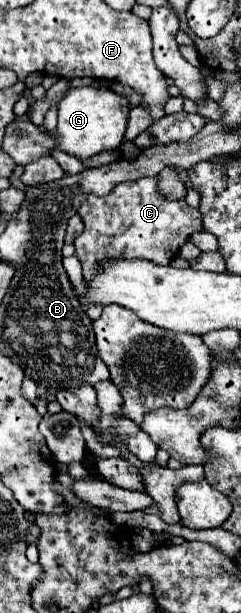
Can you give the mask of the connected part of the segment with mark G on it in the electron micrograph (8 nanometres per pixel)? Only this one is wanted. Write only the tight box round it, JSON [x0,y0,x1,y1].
[52,87,128,161]

